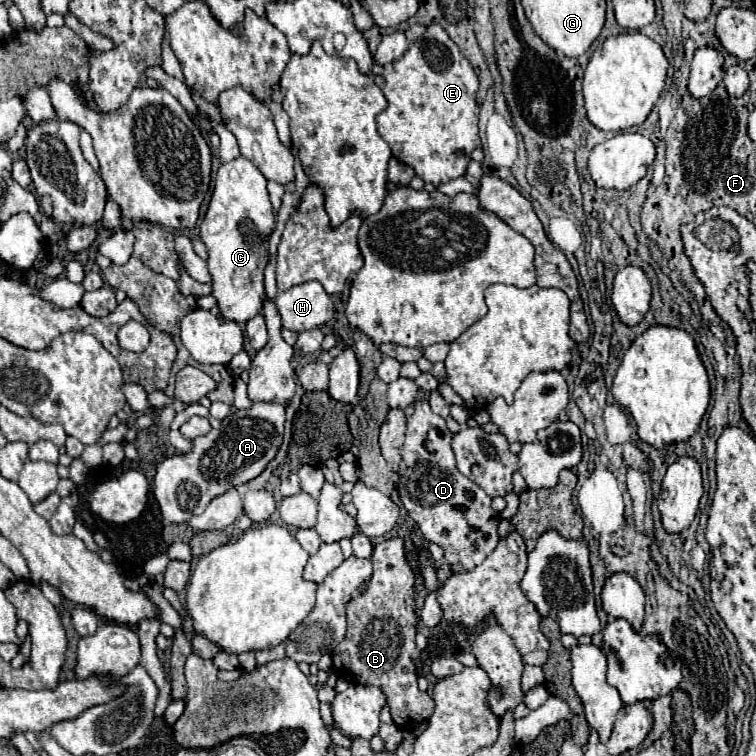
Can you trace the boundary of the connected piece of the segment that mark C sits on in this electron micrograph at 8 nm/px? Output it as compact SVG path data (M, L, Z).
M237 157L233 161L227 161L219 167L215 177L215 191L209 201L209 209L205 213L205 219L201 223L201 239L209 249L209 271L213 277L213 297L219 303L221 315L225 319L233 319L237 323L247 323L255 313L261 311L261 297L265 295L263 289L263 269L269 261L269 245L267 235L275 229L275 217L273 207L267 193L267 179L263 173L247 159Z

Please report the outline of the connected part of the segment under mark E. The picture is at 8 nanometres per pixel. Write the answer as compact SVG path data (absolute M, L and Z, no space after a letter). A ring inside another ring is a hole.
M429 25L423 39L417 39L399 61L385 65L385 87L383 93L387 97L387 109L379 113L377 127L379 135L389 143L393 157L411 165L415 173L435 187L465 175L465 169L471 161L471 151L481 147L479 131L477 131L477 103L475 93L479 87L477 75L471 63L463 57L459 47L449 39L441 25Z

